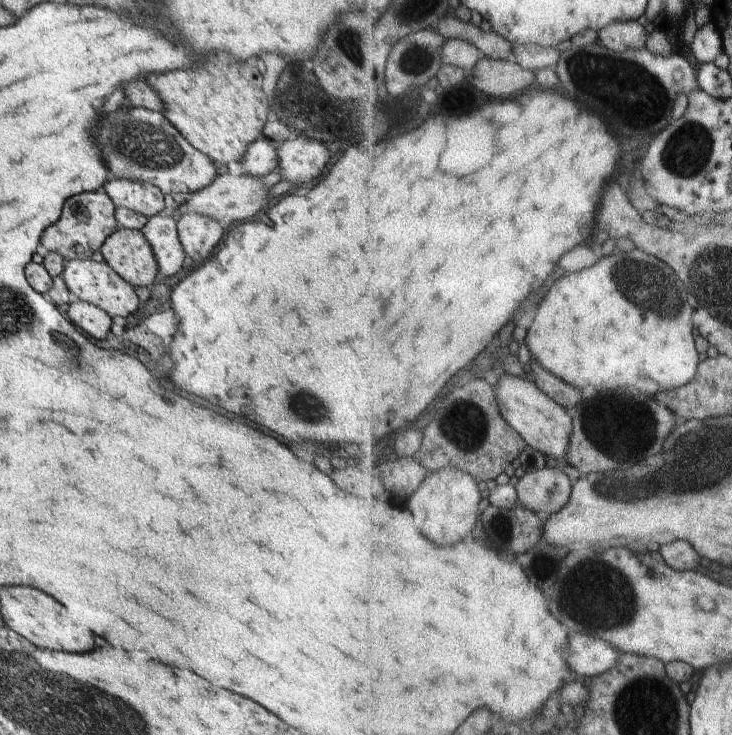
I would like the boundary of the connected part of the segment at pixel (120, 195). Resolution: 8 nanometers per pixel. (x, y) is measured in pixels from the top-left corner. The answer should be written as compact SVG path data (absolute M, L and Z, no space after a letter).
M111 177L103 187L116 208L128 208L131 212L148 219L167 212L165 196L157 186Z

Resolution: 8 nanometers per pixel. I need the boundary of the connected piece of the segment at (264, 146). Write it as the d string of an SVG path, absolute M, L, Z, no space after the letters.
M262 136L249 145L240 163L244 168L244 174L262 178L277 170L277 157L277 150L273 148L271 140Z

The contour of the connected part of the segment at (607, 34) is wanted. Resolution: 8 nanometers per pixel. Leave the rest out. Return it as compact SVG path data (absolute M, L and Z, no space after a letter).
M622 20L614 26L602 28L599 32L600 40L610 49L616 51L630 48L647 47L649 35L646 26L640 20Z

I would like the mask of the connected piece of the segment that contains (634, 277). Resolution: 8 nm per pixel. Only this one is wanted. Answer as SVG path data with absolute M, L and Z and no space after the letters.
M642 248L632 252L617 249L596 266L558 279L552 288L552 300L548 294L527 341L545 368L589 393L637 387L655 395L680 388L698 376L703 361L696 344L695 319L686 281L671 264Z

